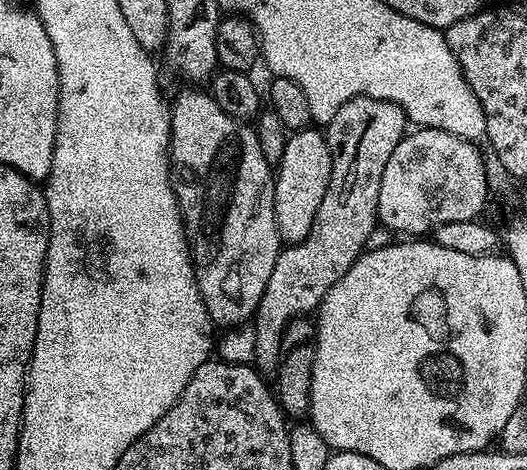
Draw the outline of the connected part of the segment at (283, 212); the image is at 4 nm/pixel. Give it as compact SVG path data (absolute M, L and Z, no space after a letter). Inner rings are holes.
M316 127L303 128L290 135L287 150L283 150L283 158L276 165L273 182L275 222L286 245L303 242L307 234L311 234L311 222L315 222L315 214L319 214L323 194L327 194L332 169L333 155L329 152L329 143Z

